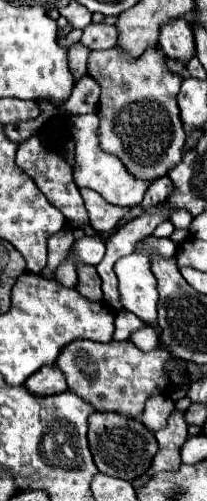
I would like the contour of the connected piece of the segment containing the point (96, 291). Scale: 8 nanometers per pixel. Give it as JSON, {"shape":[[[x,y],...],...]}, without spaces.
{"shape":[[[79,263],[77,267],[77,275],[79,275],[79,283],[77,283],[77,291],[87,297],[89,301],[101,301],[103,293],[101,293],[101,281],[99,275],[95,271],[93,265],[83,265]]]}

